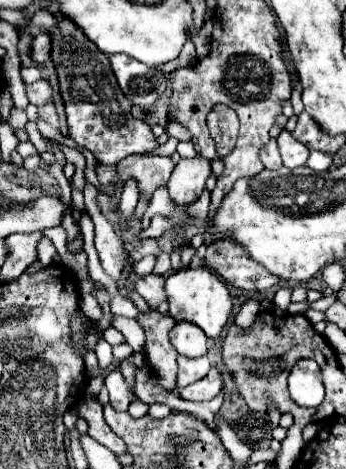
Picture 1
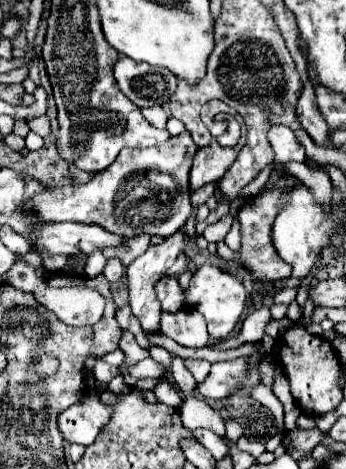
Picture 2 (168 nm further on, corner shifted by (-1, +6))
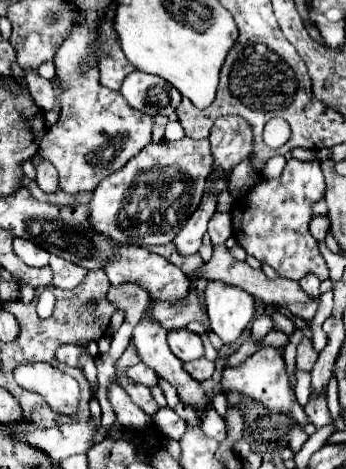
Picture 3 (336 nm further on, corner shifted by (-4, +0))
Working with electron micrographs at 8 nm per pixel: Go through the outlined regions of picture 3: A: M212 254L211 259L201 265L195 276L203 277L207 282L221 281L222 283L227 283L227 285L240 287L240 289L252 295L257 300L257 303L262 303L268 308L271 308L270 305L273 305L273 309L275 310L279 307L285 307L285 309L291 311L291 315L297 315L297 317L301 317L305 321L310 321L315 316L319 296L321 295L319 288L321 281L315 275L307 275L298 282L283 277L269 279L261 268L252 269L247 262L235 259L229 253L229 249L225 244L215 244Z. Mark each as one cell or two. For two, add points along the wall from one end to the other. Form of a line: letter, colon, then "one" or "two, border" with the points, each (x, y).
A: two, border (298, 281), (300, 288), (311, 298), (317, 300)

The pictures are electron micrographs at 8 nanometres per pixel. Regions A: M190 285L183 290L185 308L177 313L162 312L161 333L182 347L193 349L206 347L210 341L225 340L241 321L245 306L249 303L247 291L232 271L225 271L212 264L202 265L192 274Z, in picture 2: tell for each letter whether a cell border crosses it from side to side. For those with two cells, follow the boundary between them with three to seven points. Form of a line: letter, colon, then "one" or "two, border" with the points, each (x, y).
A: two, border (185, 308), (195, 309), (203, 316), (207, 333), (212, 339)

